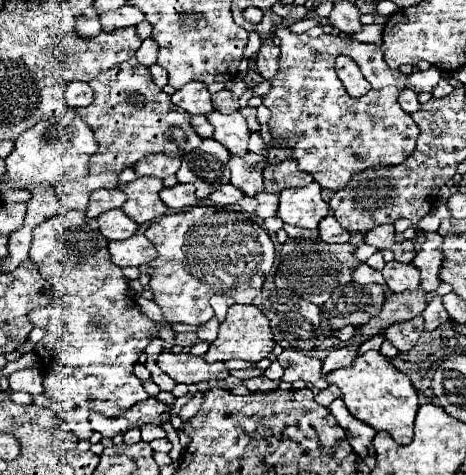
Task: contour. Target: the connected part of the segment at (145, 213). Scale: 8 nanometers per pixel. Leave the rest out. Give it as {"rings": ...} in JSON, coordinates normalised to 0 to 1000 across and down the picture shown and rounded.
{"rings":[[[296,373],[283,385],[270,385],[262,402],[270,406],[270,427],[262,444],[300,469],[322,469],[356,448],[356,432],[348,432],[339,406],[348,398],[348,381],[335,373]]]}

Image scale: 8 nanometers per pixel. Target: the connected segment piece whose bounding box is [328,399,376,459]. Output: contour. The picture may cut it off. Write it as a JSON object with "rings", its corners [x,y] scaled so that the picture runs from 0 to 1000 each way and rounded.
{"rings":[[[717,840],[704,861],[721,878],[725,895],[742,907],[747,933],[755,937],[760,954],[781,966],[790,958],[790,941],[794,941],[794,933],[798,933],[798,924],[807,916],[807,903],[794,903],[794,895],[768,886],[760,874],[751,874],[751,865],[742,861],[734,840]]]}

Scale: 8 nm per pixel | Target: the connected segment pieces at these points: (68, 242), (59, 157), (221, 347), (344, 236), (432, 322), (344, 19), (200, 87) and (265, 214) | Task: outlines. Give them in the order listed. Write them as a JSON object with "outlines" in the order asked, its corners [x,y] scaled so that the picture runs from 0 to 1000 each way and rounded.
{"outlines":[[[[137,440],[124,448],[124,457],[107,457],[82,474],[64,516],[64,545],[77,554],[86,579],[112,600],[116,613],[116,629],[103,646],[60,663],[73,688],[90,688],[99,697],[99,709],[73,726],[73,739],[90,756],[94,827],[107,840],[103,857],[146,891],[167,924],[193,924],[202,912],[189,886],[193,869],[210,865],[227,878],[253,878],[266,861],[322,836],[283,777],[296,747],[313,735],[322,705],[335,701],[335,688],[330,676],[292,651],[288,629],[279,629],[275,587],[266,583],[262,566],[236,549],[232,507],[219,499],[206,461],[185,461],[176,444]]],[[[150,225],[133,246],[86,255],[34,293],[30,318],[9,335],[17,377],[9,389],[21,394],[21,385],[34,385],[39,398],[56,398],[64,385],[116,389],[124,381],[176,377],[189,364],[189,335],[206,314],[210,301],[202,276],[167,246],[163,229]]],[[[498,642],[485,659],[481,680],[472,680],[464,718],[455,718],[438,756],[446,764],[489,760],[489,756],[519,756],[532,764],[549,764],[549,760],[567,756],[584,735],[588,735],[588,709],[584,709],[575,667],[545,642]]],[[[712,453],[687,465],[682,486],[687,486],[687,503],[700,512],[747,512],[751,507],[751,491],[742,491]]],[[[931,621],[927,625],[927,634],[918,638],[918,646],[910,651],[906,663],[914,672],[914,684],[910,684],[914,697],[936,693],[936,688],[944,688],[948,680],[957,680],[966,672],[961,659],[957,659],[957,651],[953,651],[953,642],[948,642],[948,625],[944,621]]],[[[721,2],[704,44],[725,65],[755,74],[755,69],[764,69],[764,65],[773,65],[781,57],[773,48],[773,36],[777,36],[777,27],[773,27],[773,19],[760,6],[751,6],[751,2]]],[[[408,171],[369,200],[369,217],[408,242],[446,242],[459,225],[451,213],[451,192],[433,171]]],[[[554,406],[549,411],[554,419],[554,436],[549,436],[549,453],[562,457],[562,461],[575,461],[575,457],[588,457],[597,448],[597,406]]]]}

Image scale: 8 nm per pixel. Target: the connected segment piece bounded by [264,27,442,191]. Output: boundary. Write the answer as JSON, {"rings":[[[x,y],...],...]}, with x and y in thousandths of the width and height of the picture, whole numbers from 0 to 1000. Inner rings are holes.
{"rings":[[[592,57],[588,74],[605,86],[601,149],[584,166],[584,192],[567,200],[567,221],[584,234],[575,255],[584,288],[592,288],[605,309],[627,309],[627,331],[639,339],[644,360],[665,364],[695,398],[725,402],[742,394],[755,364],[807,347],[854,347],[888,318],[897,263],[854,221],[854,196],[871,183],[897,196],[927,196],[948,166],[936,141],[880,158],[854,154],[824,133],[815,99],[700,74],[687,57],[644,74],[618,57]],[[725,116],[755,120],[798,179],[781,204],[755,208],[742,187],[730,183],[717,149],[717,124]]]}

